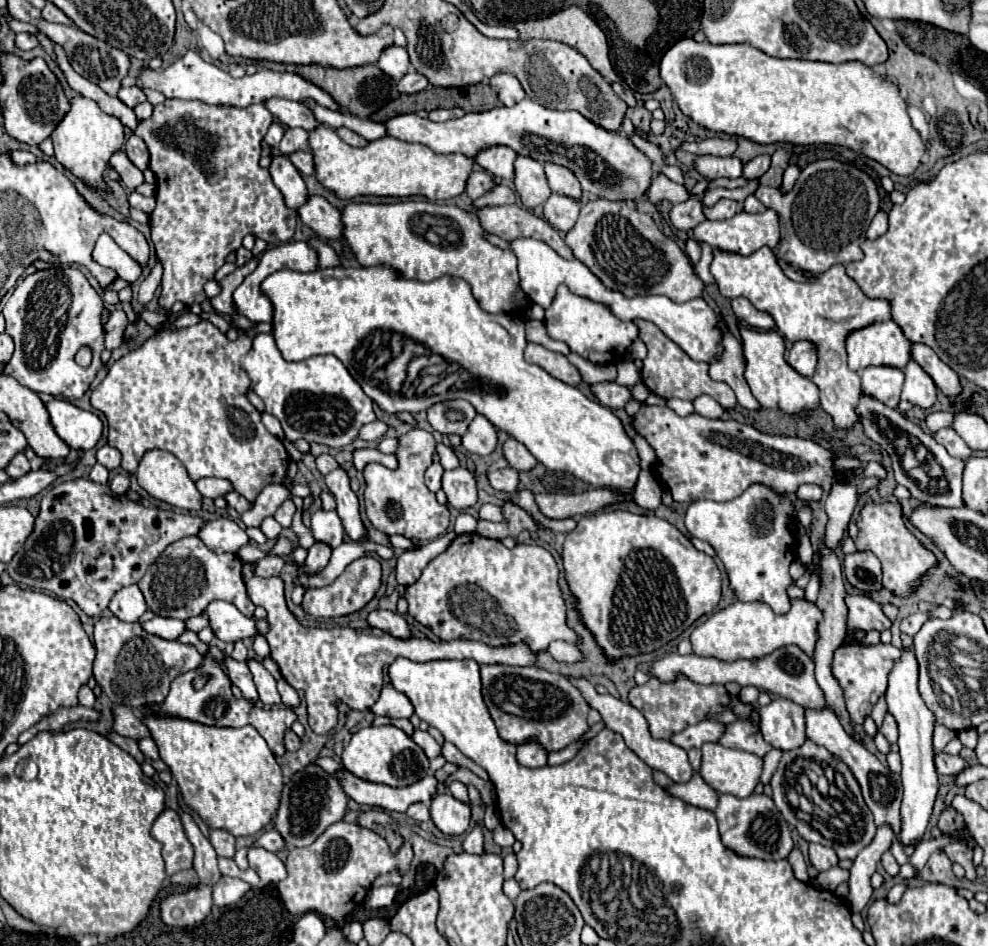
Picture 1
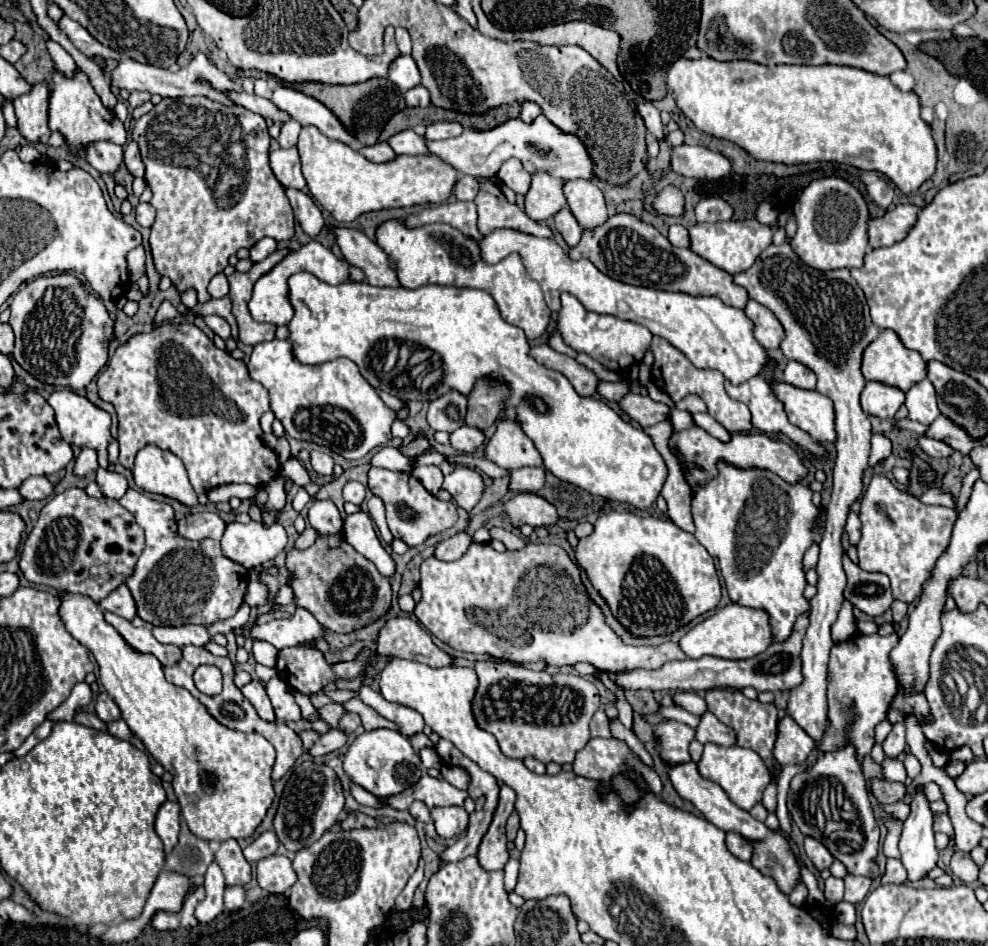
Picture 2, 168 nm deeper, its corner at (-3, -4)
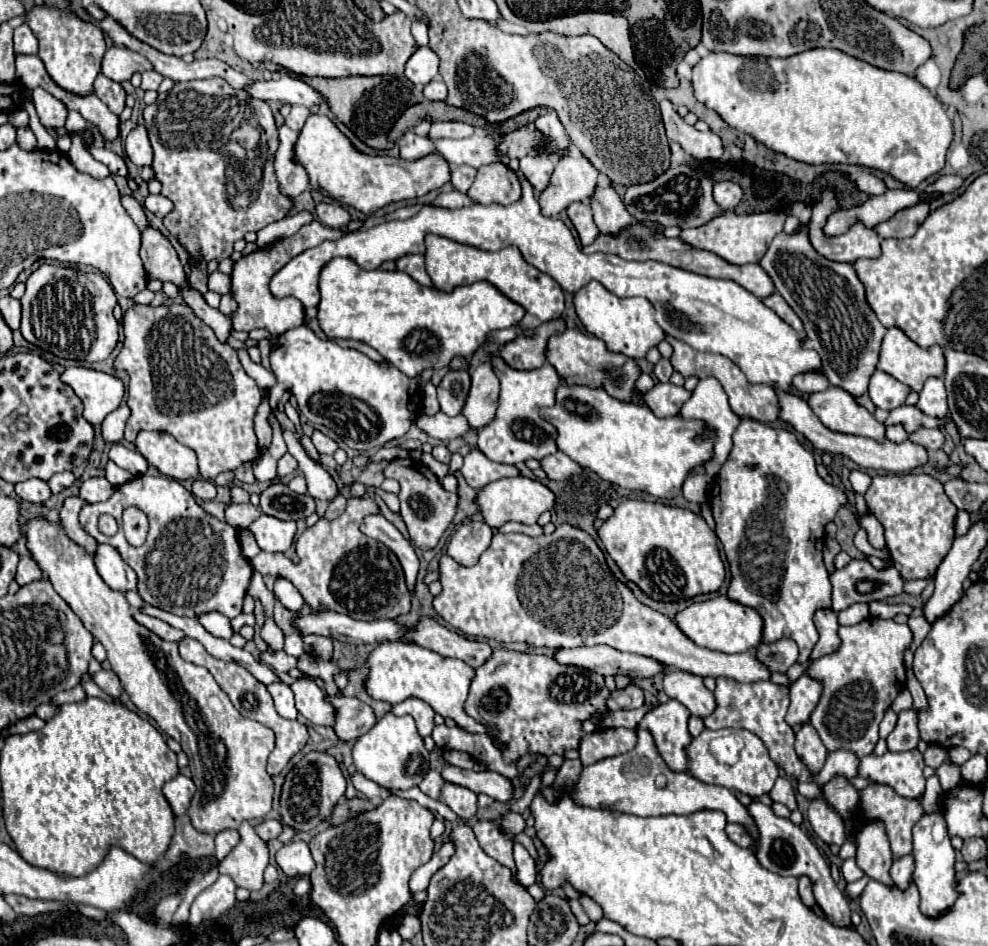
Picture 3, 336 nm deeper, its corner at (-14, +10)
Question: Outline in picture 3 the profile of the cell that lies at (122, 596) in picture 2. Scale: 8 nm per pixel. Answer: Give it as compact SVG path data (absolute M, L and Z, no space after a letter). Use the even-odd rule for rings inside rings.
M97 544L97 550L93 556L95 556L93 560L95 560L99 576L113 590L119 590L119 592L137 590L135 588L135 572L127 566L127 562L123 562L123 558L119 556L119 552L113 546Z

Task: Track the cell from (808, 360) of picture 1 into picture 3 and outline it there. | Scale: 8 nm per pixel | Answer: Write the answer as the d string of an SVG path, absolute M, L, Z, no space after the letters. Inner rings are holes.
M799 374L799 378L795 378L793 386L795 386L797 394L809 396L809 394L827 390L829 382L827 382L827 378L823 374Z

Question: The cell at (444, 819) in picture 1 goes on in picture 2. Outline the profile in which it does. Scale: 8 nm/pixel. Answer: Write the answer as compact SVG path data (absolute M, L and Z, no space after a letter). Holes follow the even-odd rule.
M446 806L432 808L432 818L436 824L436 832L444 840L452 840L462 836L468 828L468 812L462 806Z

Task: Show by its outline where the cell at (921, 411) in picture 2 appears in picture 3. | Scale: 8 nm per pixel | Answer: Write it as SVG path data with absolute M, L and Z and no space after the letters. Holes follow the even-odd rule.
M929 378L919 394L917 408L931 418L947 416L947 394L941 378Z

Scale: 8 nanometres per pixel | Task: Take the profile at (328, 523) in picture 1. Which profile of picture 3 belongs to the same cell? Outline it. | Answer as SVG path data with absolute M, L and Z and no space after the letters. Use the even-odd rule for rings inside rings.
M283 425L281 428L288 452L299 462L299 468L307 480L307 492L317 500L333 500L337 496L337 484L331 474L305 454L305 450L299 446L295 428L285 428Z

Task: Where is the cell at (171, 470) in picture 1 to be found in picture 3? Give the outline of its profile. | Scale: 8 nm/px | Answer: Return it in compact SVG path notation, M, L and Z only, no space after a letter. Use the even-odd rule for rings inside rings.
M139 432L135 438L135 448L145 456L145 460L151 466L155 466L161 474L169 478L175 480L199 478L195 452L179 444L167 432Z

